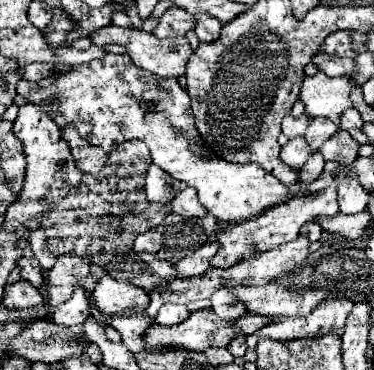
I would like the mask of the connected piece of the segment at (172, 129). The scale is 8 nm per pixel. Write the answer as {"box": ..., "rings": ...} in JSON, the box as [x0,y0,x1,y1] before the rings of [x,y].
{"box":[18,54,290,222],"rings":[[[106,54],[100,60],[92,60],[88,64],[76,66],[68,74],[60,76],[60,80],[54,82],[54,88],[46,88],[46,90],[34,90],[30,82],[20,80],[18,94],[22,94],[28,102],[46,102],[50,98],[56,98],[58,106],[56,106],[56,110],[50,108],[50,116],[58,122],[58,126],[62,128],[64,124],[74,122],[78,128],[78,134],[88,144],[102,146],[106,152],[114,150],[118,144],[122,144],[126,140],[146,142],[146,146],[150,148],[150,154],[152,154],[152,162],[156,166],[160,166],[162,170],[166,170],[176,180],[182,180],[188,186],[196,188],[202,206],[210,214],[214,214],[218,220],[224,220],[224,222],[248,220],[248,218],[268,210],[270,206],[290,200],[288,188],[278,178],[274,178],[274,174],[264,172],[258,164],[234,164],[234,162],[226,162],[224,158],[214,154],[210,150],[210,146],[202,140],[202,136],[194,124],[190,96],[178,84],[178,80],[176,78],[158,78],[156,74],[150,74],[148,70],[138,68],[128,54]]]}

